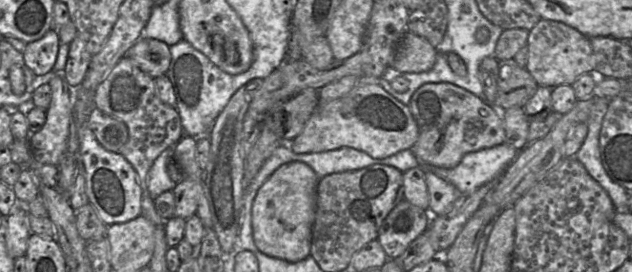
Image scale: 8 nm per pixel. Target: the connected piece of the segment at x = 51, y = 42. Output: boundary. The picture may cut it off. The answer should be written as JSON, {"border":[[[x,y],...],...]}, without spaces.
{"border":[[[51,28],[42,38],[26,44],[23,52],[25,64],[36,75],[47,74],[53,70],[59,45],[57,31]]]}

